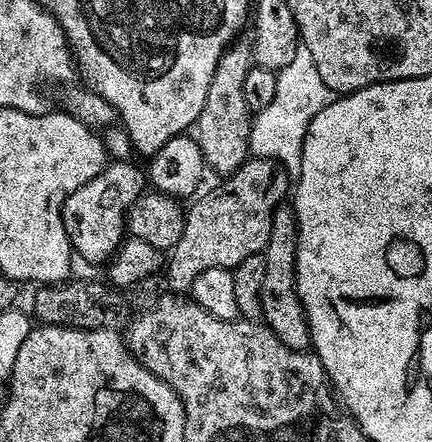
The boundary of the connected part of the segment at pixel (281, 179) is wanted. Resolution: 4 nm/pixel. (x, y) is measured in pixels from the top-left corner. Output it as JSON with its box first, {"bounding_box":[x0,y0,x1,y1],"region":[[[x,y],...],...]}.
{"bounding_box":[163,156,286,296],"region":[[[253,156],[224,179],[225,186],[210,194],[202,193],[196,199],[198,202],[188,207],[183,236],[179,236],[179,244],[173,246],[163,270],[166,284],[173,289],[170,291],[177,296],[188,295],[193,282],[207,272],[207,268],[232,270],[247,260],[247,256],[262,253],[271,236],[275,208],[282,205],[284,199],[281,197],[285,194],[285,180],[286,175],[272,161]]]}

